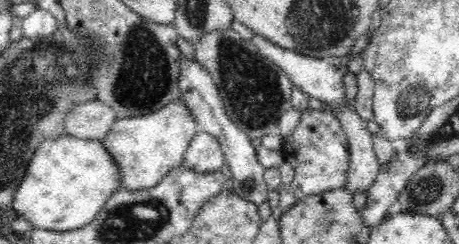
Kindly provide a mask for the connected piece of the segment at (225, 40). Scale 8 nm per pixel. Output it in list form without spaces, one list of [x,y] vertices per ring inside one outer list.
[[[231,28],[210,30],[193,44],[196,60],[208,69],[218,87],[226,112],[250,138],[278,134],[278,120],[292,108],[292,83],[274,61],[260,54],[251,40],[244,39]]]

